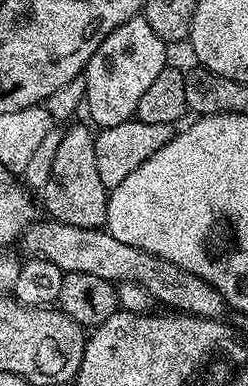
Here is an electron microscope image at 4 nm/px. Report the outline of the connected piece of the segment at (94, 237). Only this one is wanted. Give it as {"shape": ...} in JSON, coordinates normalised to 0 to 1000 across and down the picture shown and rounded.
{"shape":[[[218,570],[157,573],[129,573],[109,598],[93,604],[85,640],[93,637],[97,661],[230,684],[230,694],[258,710],[359,705],[359,715],[407,715],[407,725],[440,725],[468,736],[548,731],[569,736],[569,746],[585,746],[597,772],[621,777],[637,790],[645,782],[657,790],[645,795],[690,808],[782,813],[794,824],[863,824],[871,829],[895,826],[903,821],[899,811],[919,811],[923,795],[911,777],[891,767],[891,756],[875,756],[875,746],[859,746],[859,736],[810,725],[810,715],[778,715],[770,705],[746,705],[738,694],[714,694],[714,684],[698,684],[681,674],[649,674],[649,663],[585,653],[536,632],[488,632],[488,622],[472,622],[472,611],[435,606],[427,593],[294,591],[278,580],[246,580]]]}

